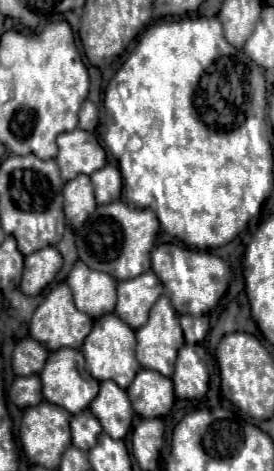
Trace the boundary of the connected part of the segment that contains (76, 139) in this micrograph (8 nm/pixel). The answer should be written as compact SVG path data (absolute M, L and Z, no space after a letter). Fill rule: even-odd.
M75 128L57 136L57 164L63 180L73 180L77 174L91 174L107 164L105 150L101 148L95 134Z

